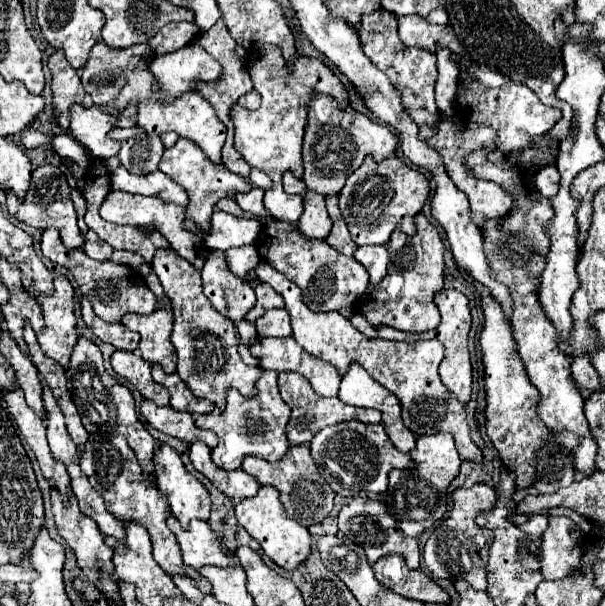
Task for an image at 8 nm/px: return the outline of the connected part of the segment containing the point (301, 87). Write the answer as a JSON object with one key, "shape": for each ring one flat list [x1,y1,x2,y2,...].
{"shape":[[259,46,257,50,249,52,247,70,255,90,261,94,261,106,257,110,243,110,241,106,231,108,231,120,235,122,235,148,253,168,267,172,273,180,273,188,265,192,265,208,271,212,271,216,277,220,297,222,303,210,303,198,285,194,281,176,285,170,291,170,297,178,303,176,301,142,307,124,305,106,315,94,329,94,337,98,341,108,347,108,349,94,341,78,333,74,331,68,319,58,297,56,293,68,289,68,281,56,281,50,275,46]]}

